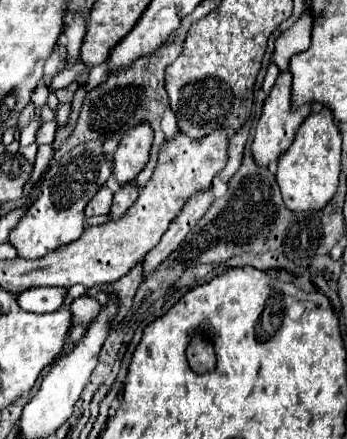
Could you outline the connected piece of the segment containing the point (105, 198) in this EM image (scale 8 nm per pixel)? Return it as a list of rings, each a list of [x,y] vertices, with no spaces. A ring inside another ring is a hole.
[[[103,186],[99,188],[99,192],[89,200],[87,208],[85,208],[85,216],[95,216],[95,214],[107,214],[109,208],[111,208],[111,200],[113,200],[113,192]]]

